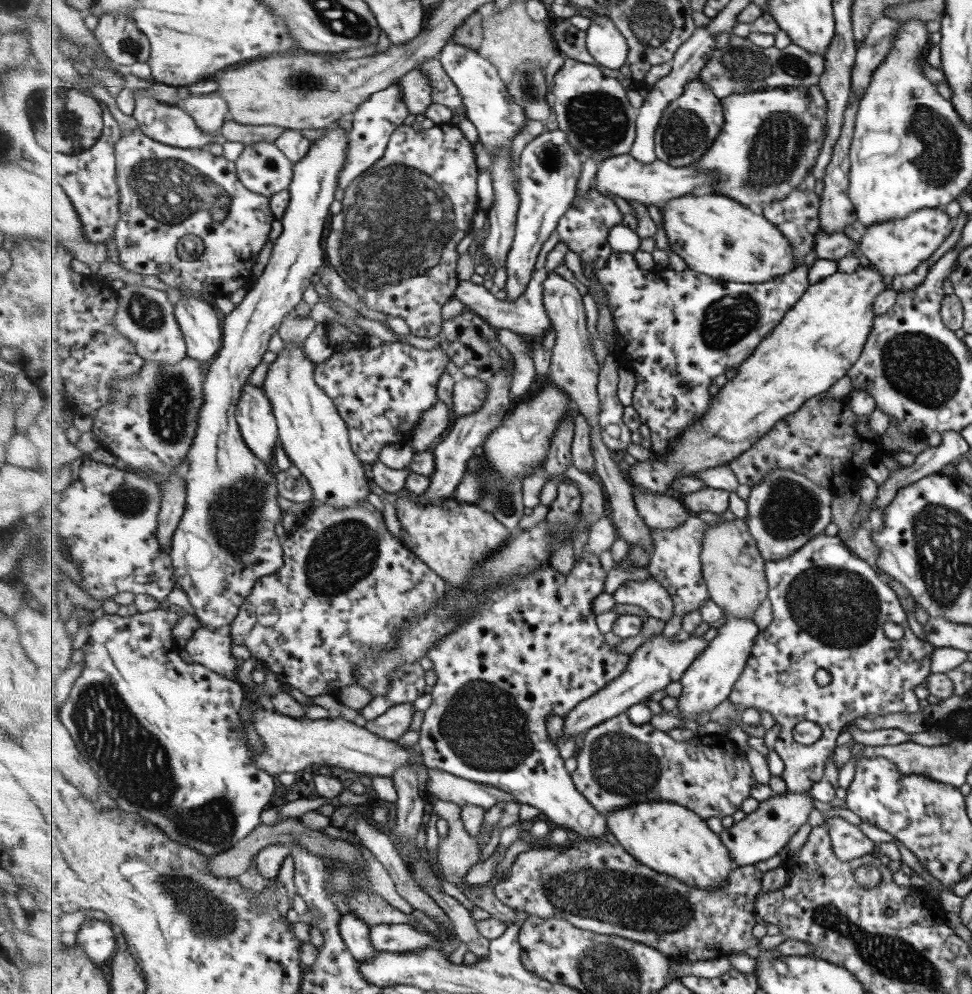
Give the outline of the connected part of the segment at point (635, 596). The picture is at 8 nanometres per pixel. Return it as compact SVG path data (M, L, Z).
M654 577L642 582L628 581L615 592L616 603L635 605L644 609L649 617L659 618L666 624L674 614L674 600L668 589Z

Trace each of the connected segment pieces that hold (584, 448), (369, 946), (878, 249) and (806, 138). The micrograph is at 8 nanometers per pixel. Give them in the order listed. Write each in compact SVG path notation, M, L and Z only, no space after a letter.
M577 414L575 419L574 441L572 444L573 465L581 472L596 475L595 454L593 454L593 436L591 436L591 424L585 414Z
M343 914L340 919L340 932L348 949L352 951L356 959L361 962L375 958L377 950L371 941L370 924L359 918L357 914Z
M941 207L935 209L917 210L915 213L865 226L864 232L858 241L858 252L869 260L871 266L885 276L911 273L921 261L927 259L943 242L944 238L953 229L953 219L944 214Z
M817 85L808 87L773 87L757 92L731 94L722 100L725 125L709 152L697 161L695 168L717 172L727 179L717 187L691 192L701 197L705 191L731 198L745 207L760 211L766 203L791 196L803 184L807 172L820 154L827 134L827 100Z

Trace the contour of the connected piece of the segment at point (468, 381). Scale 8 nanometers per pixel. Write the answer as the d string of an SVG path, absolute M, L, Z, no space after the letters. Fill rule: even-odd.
M459 376L454 390L457 418L459 416L471 416L477 410L481 410L488 397L487 382L479 377Z

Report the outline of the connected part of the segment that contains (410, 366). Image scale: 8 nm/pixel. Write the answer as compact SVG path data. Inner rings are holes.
M399 342L382 343L377 348L369 348L365 343L353 350L331 354L327 361L317 364L316 381L333 398L340 415L348 423L352 448L366 465L379 461L381 450L391 444L407 444L416 433L417 425L428 410L439 402L438 385L449 364L448 354L442 348L425 351Z

